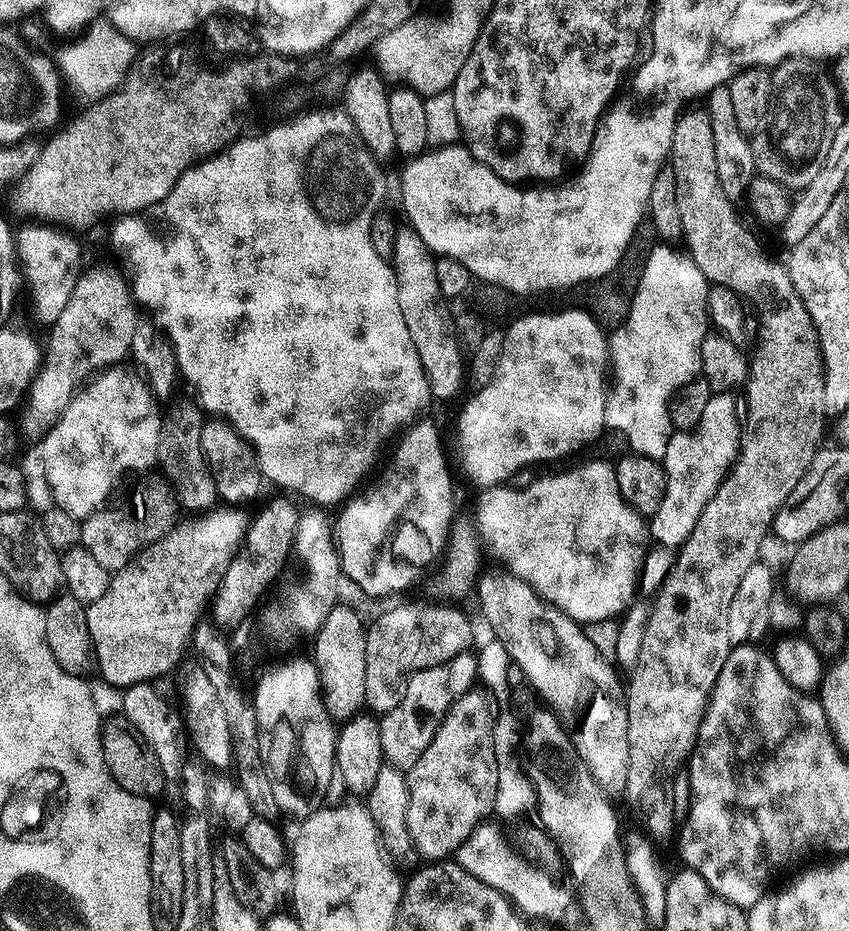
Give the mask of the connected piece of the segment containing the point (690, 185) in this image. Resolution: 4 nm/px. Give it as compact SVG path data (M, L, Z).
M703 107L700 108L692 108L689 112L686 112L686 110L681 111L676 118L676 125L674 126L674 138L672 139L672 150L670 153L670 170L676 179L676 205L678 206L676 220L678 221L678 225L680 224L681 230L684 231L684 240L688 243L686 245L688 255L691 256L692 261L698 266L698 270L702 270L702 274L708 279L709 285L717 288L729 288L732 292L736 293L741 301L747 302L750 308L750 303L752 303L752 308L756 311L756 345L750 348L748 382L742 389L740 451L736 453L736 460L731 468L728 469L728 474L724 477L724 481L718 486L718 490L714 490L714 498L710 498L710 502L706 502L706 506L702 510L702 514L698 518L694 530L690 530L690 538L686 538L684 545L676 552L676 560L668 572L668 577L664 579L664 583L660 585L658 591L655 593L654 599L656 599L656 605L651 605L648 614L646 634L642 634L642 650L638 653L638 662L630 670L629 676L632 677L628 680L628 700L626 696L626 707L628 710L628 725L626 726L628 765L626 766L626 786L624 787L623 795L625 797L628 796L629 806L638 815L644 816L643 827L649 836L653 838L668 835L671 837L678 824L678 813L674 806L674 782L676 781L676 777L681 775L682 769L687 765L691 757L693 748L696 747L696 735L700 729L700 723L704 721L704 711L708 708L708 699L711 698L714 686L718 682L718 674L722 674L722 666L726 666L726 658L732 653L734 647L730 642L729 626L726 618L726 614L730 610L730 601L734 599L734 590L738 590L738 582L742 578L742 574L746 574L746 570L750 570L750 566L754 566L761 559L760 547L764 544L764 535L766 537L769 535L772 519L774 519L776 512L784 505L786 498L790 498L790 490L794 490L794 486L798 486L802 474L806 474L806 470L810 466L814 454L820 451L822 447L822 441L820 439L824 436L824 420L826 421L826 413L824 411L824 403L826 402L824 359L822 358L820 339L816 333L814 322L810 318L806 306L802 306L802 298L798 298L798 290L794 290L794 282L790 282L790 274L788 273L787 267L781 261L779 264L778 261L771 260L760 249L760 244L756 241L755 236L748 229L744 228L743 222L736 217L734 201L726 196L718 178L718 162L714 154L712 117Z

